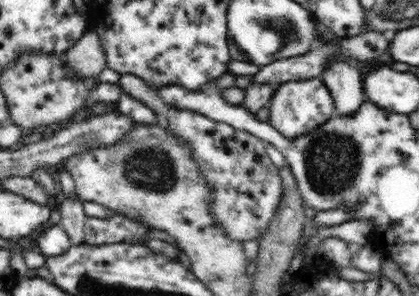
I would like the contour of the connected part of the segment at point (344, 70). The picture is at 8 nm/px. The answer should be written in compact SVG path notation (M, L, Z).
M332 58L326 71L321 73L321 80L333 97L335 115L349 117L368 99L358 63L355 60Z

